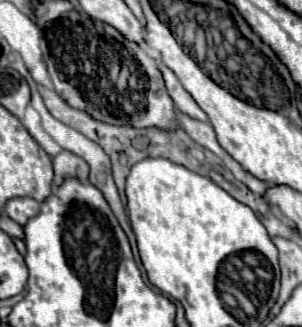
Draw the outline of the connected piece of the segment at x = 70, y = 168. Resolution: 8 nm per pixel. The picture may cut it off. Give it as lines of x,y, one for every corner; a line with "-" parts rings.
68,150
56,154
52,158
52,166
54,166
54,184
62,184
66,176
78,176
82,182
88,180
88,164
84,162
84,158

